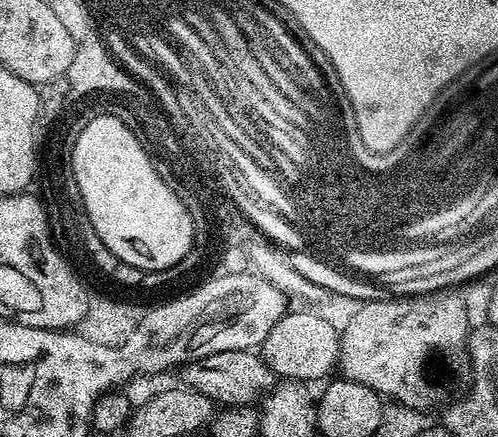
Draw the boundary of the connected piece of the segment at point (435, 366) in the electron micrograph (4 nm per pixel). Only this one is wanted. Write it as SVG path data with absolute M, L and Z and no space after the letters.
M442 290L388 299L368 299L358 305L355 316L348 318L347 329L344 327L339 333L338 371L342 379L361 382L361 386L369 386L388 401L423 412L442 409L471 383L471 359L467 349L469 325L462 295L455 290Z

